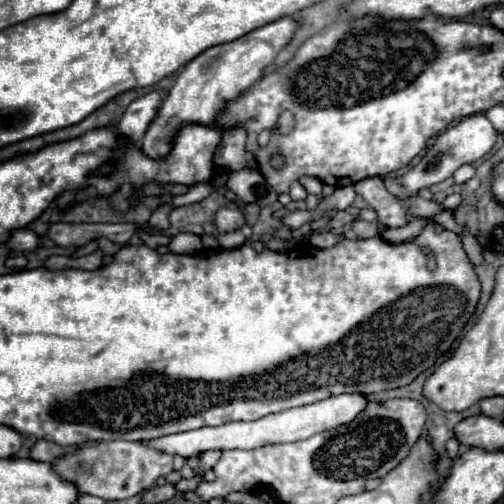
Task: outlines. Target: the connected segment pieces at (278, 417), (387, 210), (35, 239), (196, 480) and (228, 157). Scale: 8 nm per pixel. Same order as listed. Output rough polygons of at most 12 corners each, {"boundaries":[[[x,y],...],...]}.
{"boundaries":[[[340,394],[254,422],[144,444],[170,456],[254,450],[350,424],[370,400]],[[364,178],[354,190],[386,228],[406,226],[406,210],[382,178]],[[30,228],[12,234],[8,246],[16,252],[36,252],[40,236]],[[195,475],[176,484],[178,492],[194,492],[203,481]],[[226,132],[216,166],[242,170],[254,166],[254,156],[244,150],[246,132]]]}

